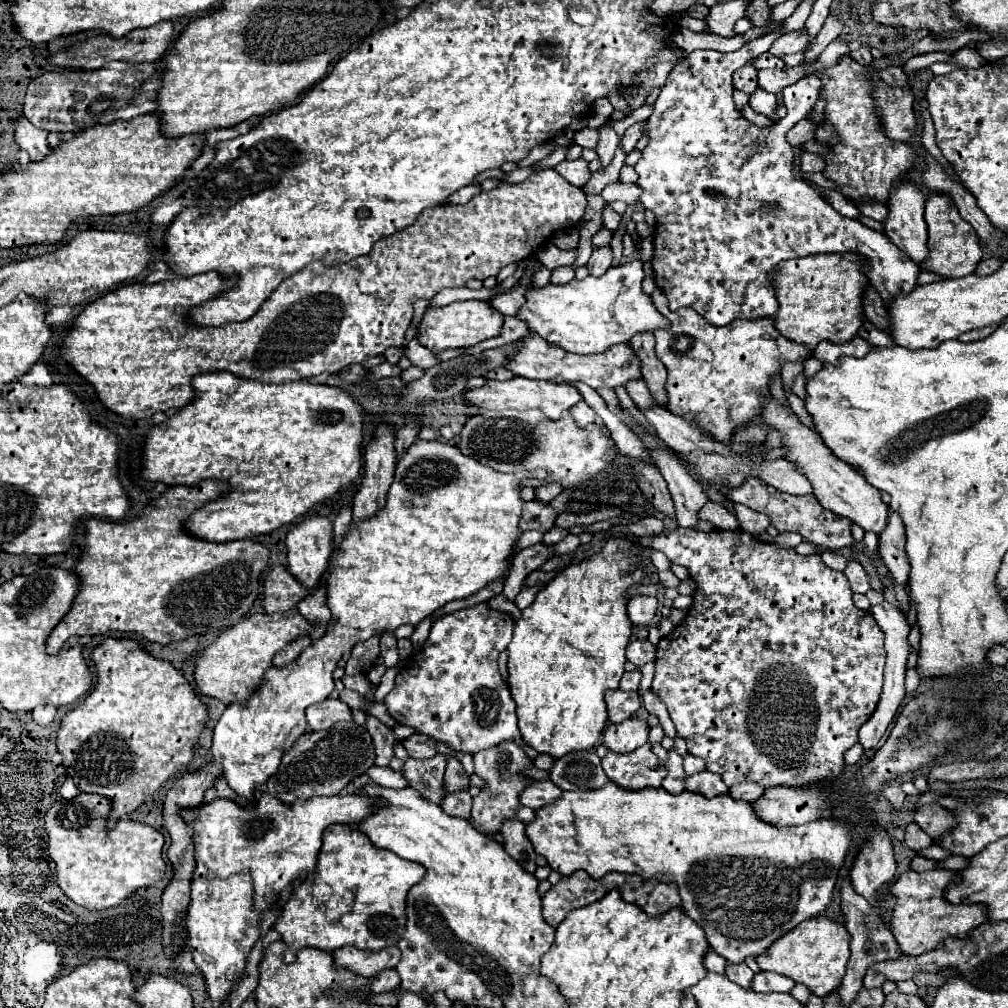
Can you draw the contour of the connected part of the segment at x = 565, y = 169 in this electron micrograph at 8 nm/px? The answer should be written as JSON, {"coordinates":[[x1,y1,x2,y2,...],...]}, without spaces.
{"coordinates":[[578,158,578,160,564,160,556,166,556,172,562,174,570,184,574,184,577,187,584,187,585,184,590,180,592,172,588,170,588,162,584,158]]}

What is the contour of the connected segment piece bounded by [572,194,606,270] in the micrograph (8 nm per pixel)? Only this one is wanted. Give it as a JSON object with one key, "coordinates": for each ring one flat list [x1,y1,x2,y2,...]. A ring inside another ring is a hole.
{"coordinates":[[590,194,588,204,584,210,582,226,580,226,580,246,578,246,578,258,572,265,575,270,579,266,587,264,593,252,591,239,593,235,602,228,602,208,606,206,606,200,600,194]]}

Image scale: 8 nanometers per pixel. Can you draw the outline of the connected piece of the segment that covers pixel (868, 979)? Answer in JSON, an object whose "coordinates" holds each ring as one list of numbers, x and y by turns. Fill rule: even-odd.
{"coordinates":[[868,968,866,976,864,976,864,986,866,988,880,988,884,982,886,982,886,976,884,974,876,972,874,968]]}

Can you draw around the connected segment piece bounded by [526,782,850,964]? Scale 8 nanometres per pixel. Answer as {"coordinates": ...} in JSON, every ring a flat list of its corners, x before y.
{"coordinates":[[614,782,604,784,598,790,584,790,584,792,562,792,562,796,536,810,536,816,530,824,526,824,526,836,532,842,536,854,544,856,548,860,548,866,556,872,560,872,562,876,570,876,578,870,588,872,590,878,598,880,608,872,624,872,624,874,638,874,642,878,658,878,662,882,674,882,680,890,682,896,682,906,684,912,698,922,698,926,706,932,706,938,710,942,710,946,724,956,728,962,738,964,744,962,746,956,758,956,764,950,768,950,768,946,778,940,780,936,784,936,786,932,790,932,792,928,796,928,800,922,814,918,818,912,822,912,828,902,832,900,832,892,836,886,836,874,844,862,844,854,850,846,850,824,848,822,836,822,836,820,814,820,806,826,792,826,792,828,776,828,770,826,768,822,762,822,760,818,754,818,754,806,748,802,738,802,732,800,730,796,716,796,716,798,704,798,700,794,692,794,692,792,682,792,678,796,668,794,664,788,658,790,642,790,642,792,632,792,632,790,622,790,620,786,614,786]]}

